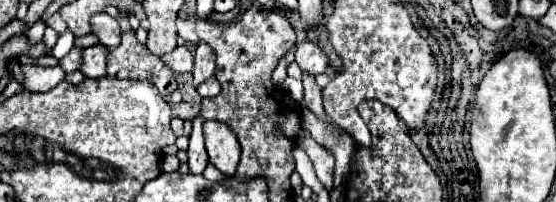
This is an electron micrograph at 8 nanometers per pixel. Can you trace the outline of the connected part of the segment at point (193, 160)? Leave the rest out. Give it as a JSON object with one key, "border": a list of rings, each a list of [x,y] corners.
{"border":[[[202,115],[194,117],[192,121],[192,135],[190,135],[190,147],[188,147],[188,165],[190,173],[202,173],[206,163],[208,163],[208,154],[205,148],[204,131],[202,131]]]}

